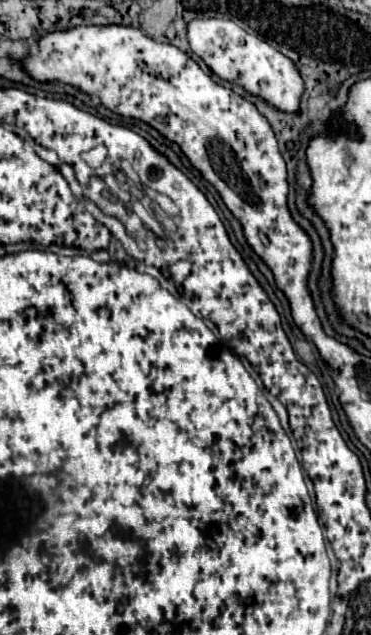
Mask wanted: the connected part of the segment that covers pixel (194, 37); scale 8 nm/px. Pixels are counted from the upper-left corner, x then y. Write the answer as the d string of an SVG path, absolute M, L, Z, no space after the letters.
M193 19L187 27L187 39L195 55L199 55L209 69L225 81L239 83L249 93L261 95L267 103L281 111L297 111L303 93L303 79L295 63L273 49L269 43L249 35L233 21L225 19Z

